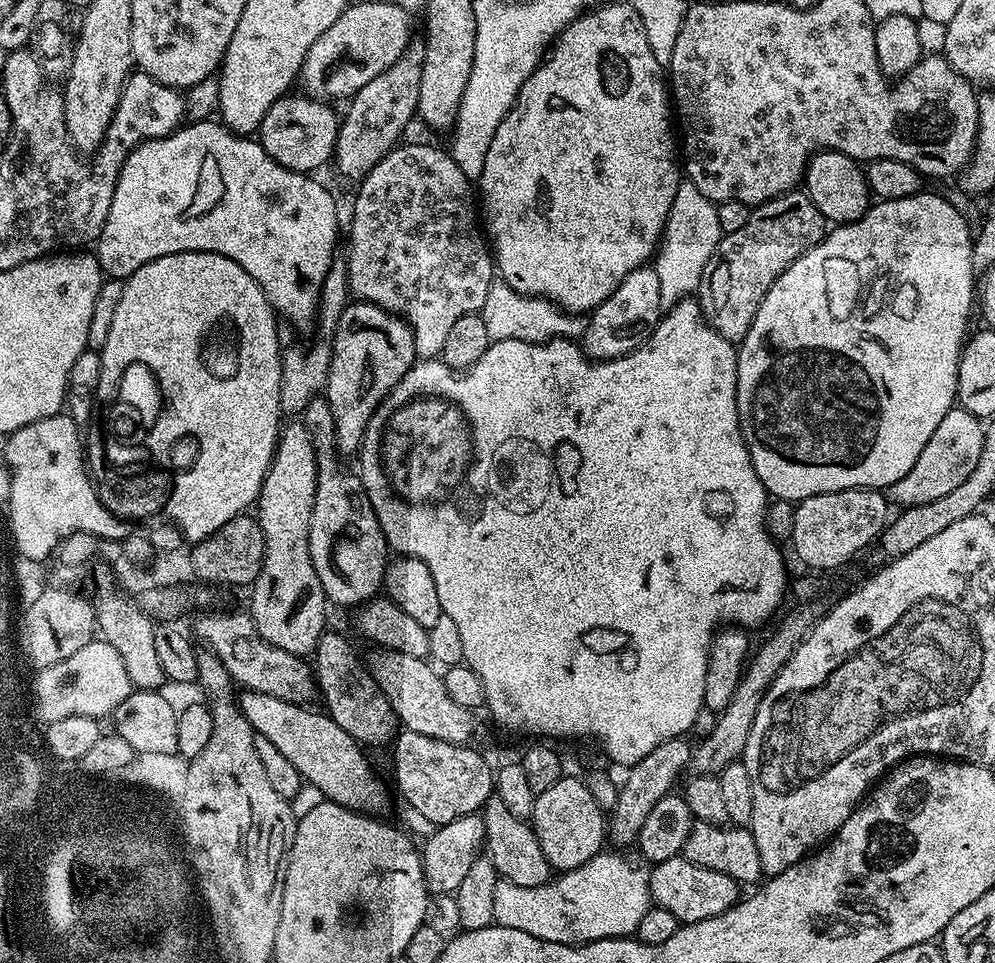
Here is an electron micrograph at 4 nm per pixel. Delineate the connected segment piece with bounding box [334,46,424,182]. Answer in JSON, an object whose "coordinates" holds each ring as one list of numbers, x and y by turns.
{"coordinates":[[410,46,378,78,370,78,362,90,358,90,347,101,348,113,343,113,340,121,340,133,336,139,334,165,348,180,359,182,391,148,401,143,404,131,408,128,412,116,417,115,418,89,422,86,422,62,424,49]]}

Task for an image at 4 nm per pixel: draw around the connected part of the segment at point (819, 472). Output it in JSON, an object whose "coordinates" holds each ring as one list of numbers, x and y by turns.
{"coordinates":[[922,190,910,198,873,203,860,220,833,227,824,239,794,261,774,282,774,286,770,286,766,298,762,298,758,306,758,314,754,314,754,322,746,338,739,341,736,354,736,401,740,429,748,447,750,462,754,462,754,470,769,497,799,502,814,494,847,488,888,490,894,482,898,482,898,478,906,478,906,474,910,474,910,466,918,462,922,446,930,442,930,434,938,430,938,422,942,422,942,418,946,418,946,414,957,403,960,354,964,351,970,332,968,315,974,312,974,289,978,284,977,273,972,271,973,239,973,229,968,229,963,214,950,201]]}

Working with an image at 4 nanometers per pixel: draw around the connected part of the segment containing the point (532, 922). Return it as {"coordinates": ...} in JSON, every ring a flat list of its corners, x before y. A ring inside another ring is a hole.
{"coordinates":[[601,850,594,858,582,862,582,866,537,888,514,886,514,882,501,879,494,886,495,923,559,944,579,946,591,940,631,937,638,922,642,922,642,914,651,907,650,864,632,850]]}

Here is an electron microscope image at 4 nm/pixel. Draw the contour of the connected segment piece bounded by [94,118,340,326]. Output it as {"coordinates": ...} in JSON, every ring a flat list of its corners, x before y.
{"coordinates":[[209,118,196,123,185,123,168,136,142,142,133,152,128,153,126,162,118,174,118,182,114,186,114,202,110,202,110,214,106,214,106,222,102,226,100,235,94,241,94,255,100,264,100,271,108,278,127,278,133,276,142,266,146,266,146,262,154,262,158,258,170,254,179,252,222,254,226,258,238,262,238,266,242,266,242,270,246,270,246,274,250,274,250,278,254,278,258,282,258,286,264,291,266,298,279,315,289,319,295,326,311,325,316,319,316,304,320,300,322,282,337,255,336,231,340,228,340,220,336,217,336,200,316,179,315,175,307,172,295,172,286,170,286,166,278,166,278,162,274,162,274,158,270,158,270,154,266,154,259,139,237,134,232,129,225,128,223,123,217,122,215,119]]}

